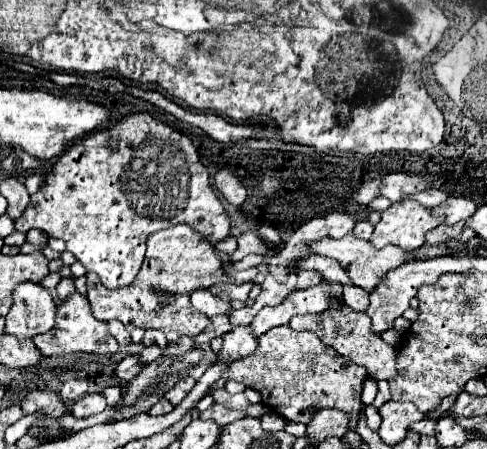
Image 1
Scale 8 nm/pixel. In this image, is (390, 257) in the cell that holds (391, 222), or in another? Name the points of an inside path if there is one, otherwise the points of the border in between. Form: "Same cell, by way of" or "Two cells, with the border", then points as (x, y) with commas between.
Two cells, with the border (370, 240), (372, 245), (378, 249), (383, 249), (388, 245), (395, 245), (405, 252), (412, 252)

